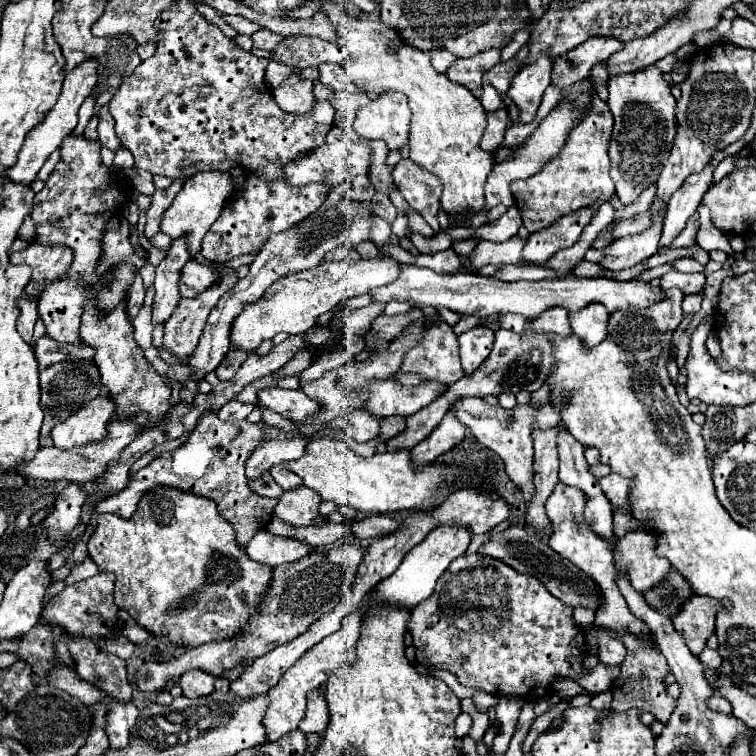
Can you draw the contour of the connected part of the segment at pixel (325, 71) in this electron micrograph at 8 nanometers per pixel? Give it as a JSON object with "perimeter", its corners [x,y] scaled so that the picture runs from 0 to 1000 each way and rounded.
{"perimeter":[[[425,83],[422,86],[425,110],[438,115],[440,120],[451,120],[459,115],[459,97],[448,83]]]}

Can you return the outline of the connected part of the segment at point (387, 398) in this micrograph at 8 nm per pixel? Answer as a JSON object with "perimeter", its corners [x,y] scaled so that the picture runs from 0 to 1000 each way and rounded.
{"perimeter":[[[520,501],[493,504],[485,515],[485,541],[496,552],[517,552],[517,549],[533,549],[552,546],[552,541],[560,541],[573,528],[578,528],[583,520],[583,507],[567,504],[562,509],[552,512],[533,512],[530,507]]]}

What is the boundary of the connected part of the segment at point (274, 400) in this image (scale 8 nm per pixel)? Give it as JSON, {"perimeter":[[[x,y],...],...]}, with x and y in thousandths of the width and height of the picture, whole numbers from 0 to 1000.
{"perimeter":[[[348,515],[343,520],[343,533],[361,541],[364,546],[374,549],[388,560],[401,560],[403,554],[417,552],[425,544],[425,536],[409,528],[398,515],[380,517],[380,515]]]}

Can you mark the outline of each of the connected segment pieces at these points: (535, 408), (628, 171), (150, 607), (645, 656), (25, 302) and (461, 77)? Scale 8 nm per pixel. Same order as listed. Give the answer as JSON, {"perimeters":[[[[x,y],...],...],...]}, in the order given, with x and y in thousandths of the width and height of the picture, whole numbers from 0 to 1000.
{"perimeters":[[[[610,525],[604,528],[594,544],[628,575],[628,581],[652,594],[665,610],[668,610],[668,626],[673,634],[692,647],[694,663],[705,655],[705,581],[702,573],[708,567],[724,567],[734,565],[739,560],[739,538],[731,536],[731,530],[724,530],[718,536],[710,533],[694,533],[681,536],[679,541],[665,541],[663,536],[644,536],[636,525]]],[[[861,86],[858,91],[851,91],[848,97],[829,97],[829,99],[816,99],[806,107],[806,142],[813,155],[813,168],[811,168],[811,184],[808,184],[808,234],[816,245],[816,261],[824,271],[835,271],[848,253],[869,242],[869,234],[874,229],[874,221],[885,210],[885,197],[893,184],[893,131],[888,126],[885,110],[877,104],[877,97]]],[[[205,644],[189,655],[181,679],[171,689],[147,679],[128,684],[128,697],[115,724],[131,755],[144,755],[155,763],[152,800],[205,843],[224,843],[229,853],[239,856],[263,856],[321,840],[324,824],[340,811],[361,763],[358,747],[332,742],[327,729],[316,724],[308,694],[287,679],[282,663],[224,644]]],[[[819,840],[819,843],[821,843],[821,848],[829,856],[829,869],[821,877],[819,896],[808,906],[808,917],[811,917],[808,938],[811,940],[832,940],[832,938],[858,940],[858,943],[866,946],[869,954],[882,956],[885,948],[888,948],[888,943],[890,943],[890,935],[893,935],[896,925],[890,925],[888,919],[882,919],[882,914],[880,914],[877,896],[885,890],[880,869],[866,856],[861,856],[858,851],[843,845],[837,840]]],[[[30,390],[28,398],[22,398],[22,403],[25,403],[22,438],[25,438],[28,446],[38,454],[38,451],[41,451],[41,443],[44,443],[44,430],[46,430],[46,425],[49,425],[49,396]]],[[[657,65],[631,70],[631,75],[620,75],[620,78],[604,78],[602,86],[597,86],[591,102],[618,115],[631,131],[636,131],[636,123],[639,123],[636,102],[647,91],[647,86],[657,86],[660,81],[663,81],[663,67]]]]}

